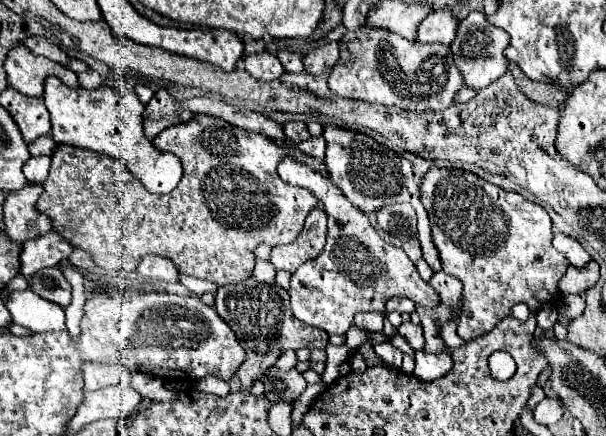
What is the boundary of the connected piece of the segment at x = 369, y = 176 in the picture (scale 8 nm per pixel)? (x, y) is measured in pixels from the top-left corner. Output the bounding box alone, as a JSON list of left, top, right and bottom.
[323,126,441,272]

